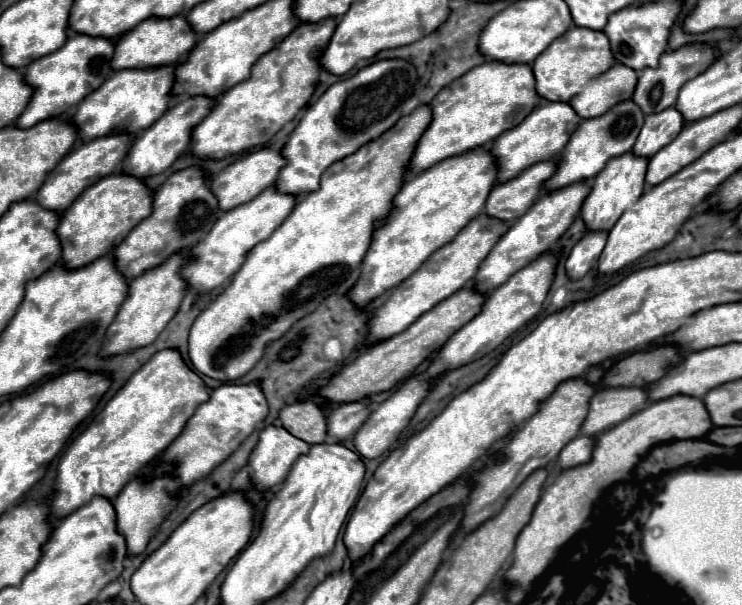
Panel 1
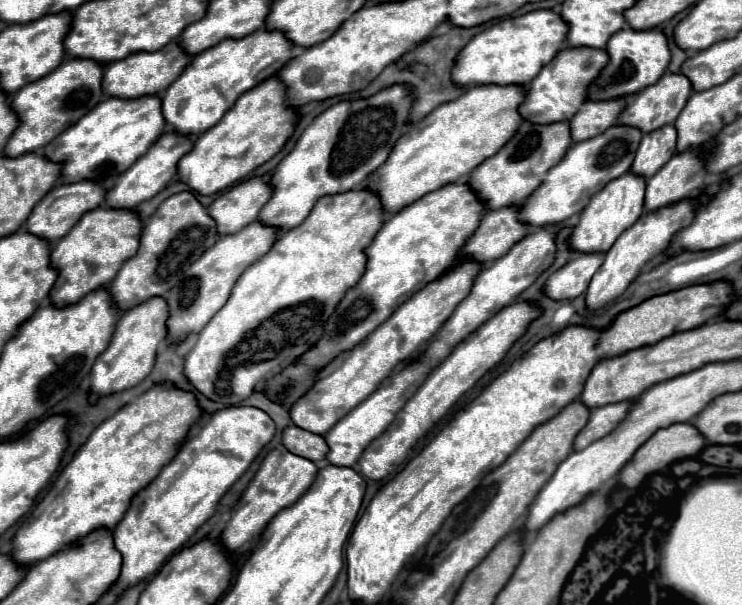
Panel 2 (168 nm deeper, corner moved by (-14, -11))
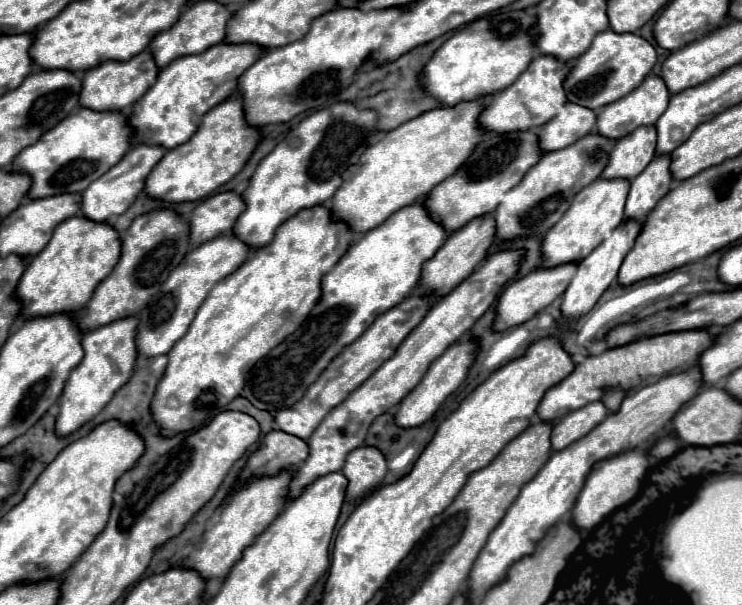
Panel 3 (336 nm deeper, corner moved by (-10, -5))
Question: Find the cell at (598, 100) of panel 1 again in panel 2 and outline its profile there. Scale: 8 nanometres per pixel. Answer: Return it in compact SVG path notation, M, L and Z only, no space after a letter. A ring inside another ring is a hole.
M623 97L607 99L607 101L587 101L579 113L571 119L571 137L573 141L591 139L595 135L601 135L607 127L617 125L619 115L625 107Z

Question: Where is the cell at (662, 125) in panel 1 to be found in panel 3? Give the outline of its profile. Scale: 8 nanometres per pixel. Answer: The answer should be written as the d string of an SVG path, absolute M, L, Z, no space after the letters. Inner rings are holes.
M645 125L615 141L601 177L603 179L627 179L633 181L655 157L655 127Z

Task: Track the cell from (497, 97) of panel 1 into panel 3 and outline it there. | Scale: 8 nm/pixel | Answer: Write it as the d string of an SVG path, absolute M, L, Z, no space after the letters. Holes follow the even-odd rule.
M465 101L463 105L455 105L455 109L439 107L385 133L385 137L379 143L365 149L359 163L345 169L343 183L331 199L331 207L329 207L331 221L337 221L337 223L341 221L349 225L349 229L355 233L367 233L373 227L381 225L391 213L423 199L435 185L439 185L439 181L455 173L455 169L459 169L459 165L467 161L467 153L471 153L471 149L475 149L475 145L479 143L483 135L479 133L479 129L475 129L475 113L479 113L479 109L483 109L479 101Z

